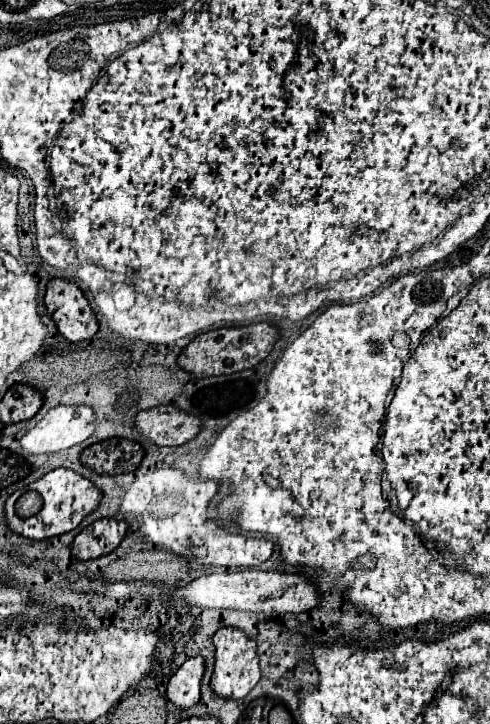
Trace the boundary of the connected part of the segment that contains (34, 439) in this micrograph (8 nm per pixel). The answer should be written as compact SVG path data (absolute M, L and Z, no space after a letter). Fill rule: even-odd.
M58 406L20 438L20 446L28 454L60 452L84 442L94 432L94 422L90 406Z

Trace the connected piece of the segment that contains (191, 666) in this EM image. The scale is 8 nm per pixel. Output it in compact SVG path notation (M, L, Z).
M196 656L186 660L170 678L166 696L176 708L190 708L200 700L200 680L204 674L204 658Z

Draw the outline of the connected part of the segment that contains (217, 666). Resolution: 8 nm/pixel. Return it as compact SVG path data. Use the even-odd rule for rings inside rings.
M220 628L214 634L214 648L216 648L216 662L214 662L214 674L210 680L210 688L222 698L234 698L234 700L246 698L248 692L260 680L258 654L256 654L254 640L250 640L242 630Z

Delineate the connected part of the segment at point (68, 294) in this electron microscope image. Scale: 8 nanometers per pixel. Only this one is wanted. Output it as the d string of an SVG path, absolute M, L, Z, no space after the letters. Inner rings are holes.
M60 278L50 280L46 286L44 304L56 322L58 332L66 340L80 342L98 332L98 320L94 318L88 300L76 284Z

